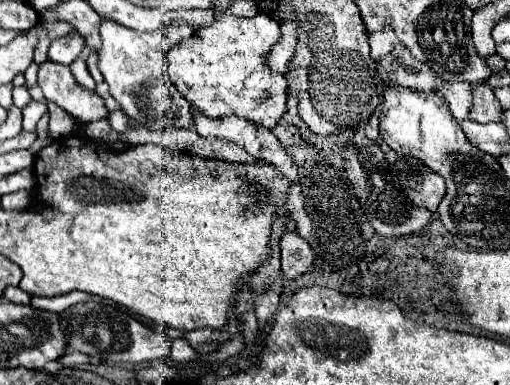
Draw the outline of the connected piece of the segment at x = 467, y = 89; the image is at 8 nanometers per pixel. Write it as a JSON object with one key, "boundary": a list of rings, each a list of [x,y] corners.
{"boundary":[[[445,83],[441,87],[443,97],[449,101],[451,113],[457,121],[463,121],[471,107],[471,85],[469,83]]]}

